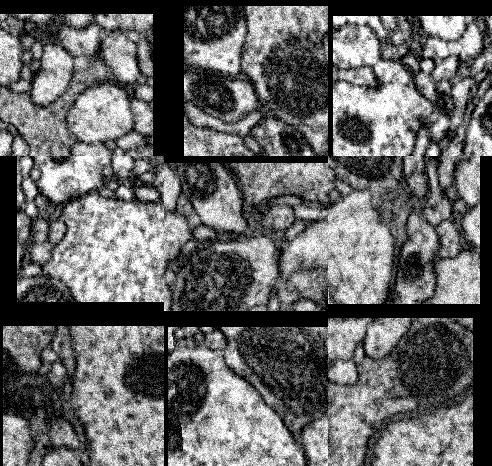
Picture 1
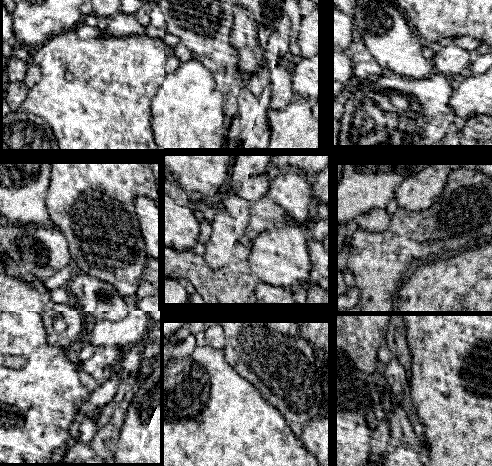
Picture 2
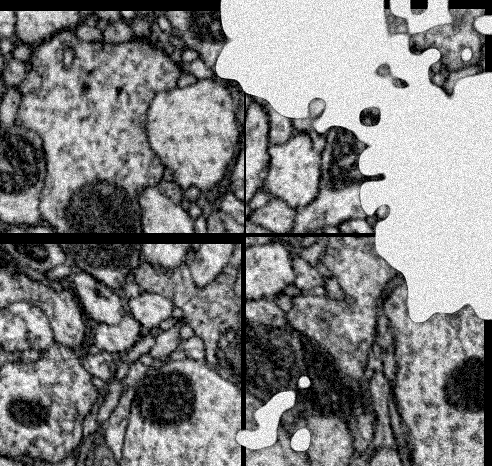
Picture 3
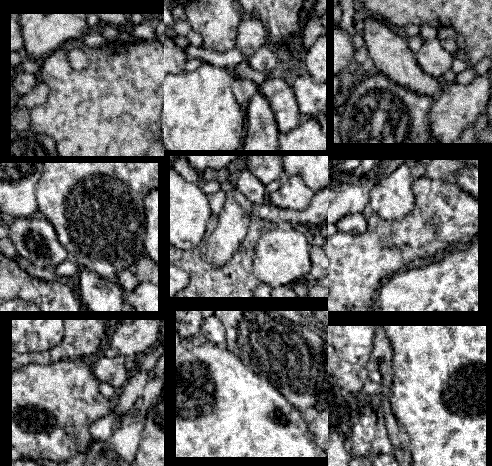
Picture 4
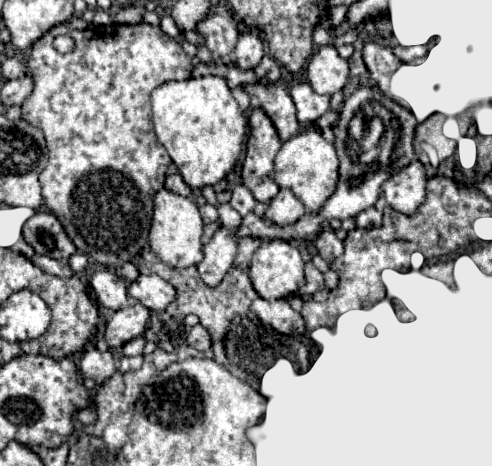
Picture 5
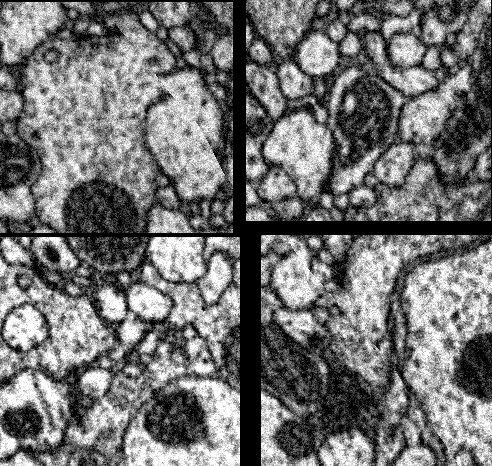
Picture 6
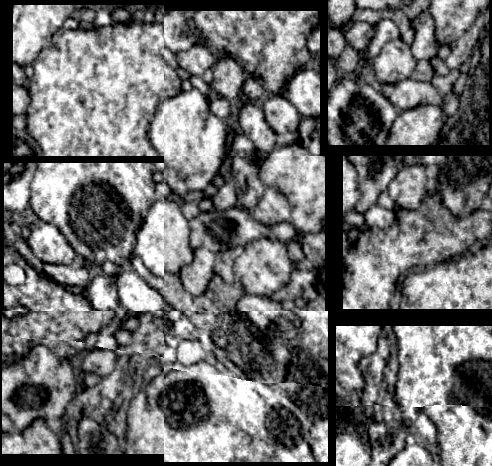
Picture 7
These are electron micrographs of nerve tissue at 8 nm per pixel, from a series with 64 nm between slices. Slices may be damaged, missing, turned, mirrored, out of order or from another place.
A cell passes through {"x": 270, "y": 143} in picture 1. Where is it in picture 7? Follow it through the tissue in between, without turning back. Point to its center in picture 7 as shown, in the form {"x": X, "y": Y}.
{"x": 102, "y": 293}

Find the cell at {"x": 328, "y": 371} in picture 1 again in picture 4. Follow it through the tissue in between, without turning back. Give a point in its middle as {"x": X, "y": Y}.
{"x": 351, "y": 224}

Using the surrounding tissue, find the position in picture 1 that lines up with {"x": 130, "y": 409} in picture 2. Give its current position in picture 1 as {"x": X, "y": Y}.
{"x": 472, "y": 122}

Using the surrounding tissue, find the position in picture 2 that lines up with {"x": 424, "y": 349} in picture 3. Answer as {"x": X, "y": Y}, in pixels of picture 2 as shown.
{"x": 435, "y": 329}

